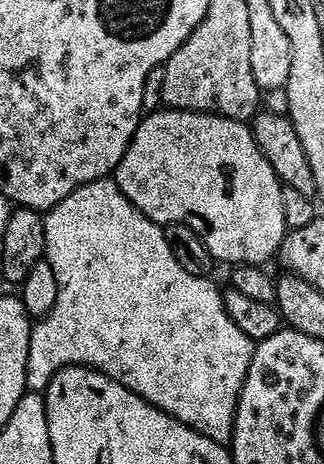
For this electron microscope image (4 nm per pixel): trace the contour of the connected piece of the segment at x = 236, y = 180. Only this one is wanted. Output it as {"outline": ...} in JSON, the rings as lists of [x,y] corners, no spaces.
{"outline":[[[169,109],[147,114],[120,161],[116,182],[124,197],[152,222],[159,225],[182,223],[191,227],[219,264],[253,267],[269,264],[269,259],[281,252],[288,234],[282,183],[272,165],[268,165],[264,153],[260,153],[253,130],[245,123],[225,119],[223,115]]]}

